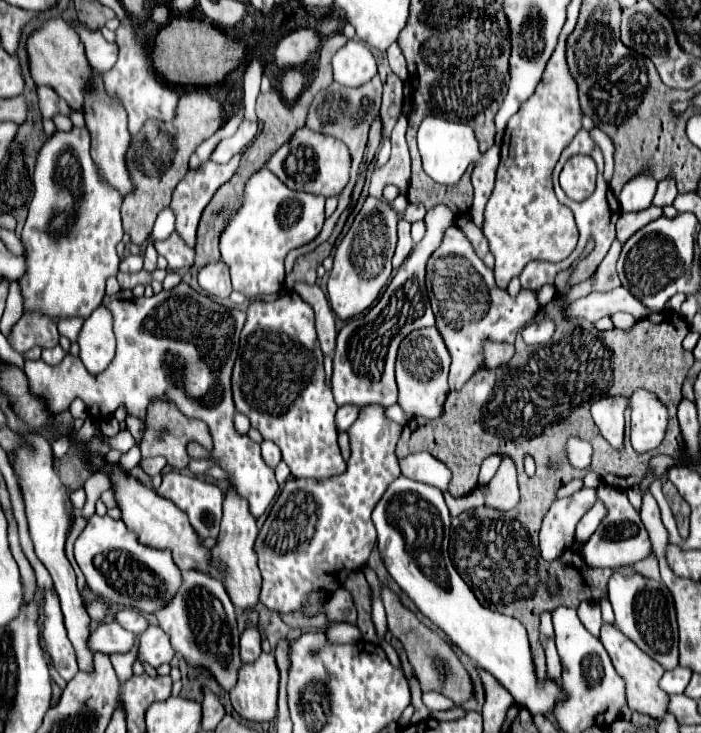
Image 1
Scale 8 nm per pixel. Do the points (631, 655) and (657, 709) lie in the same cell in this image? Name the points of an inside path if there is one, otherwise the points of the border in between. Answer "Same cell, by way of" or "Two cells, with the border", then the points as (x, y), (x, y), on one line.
Same cell, by way of (643, 682)

